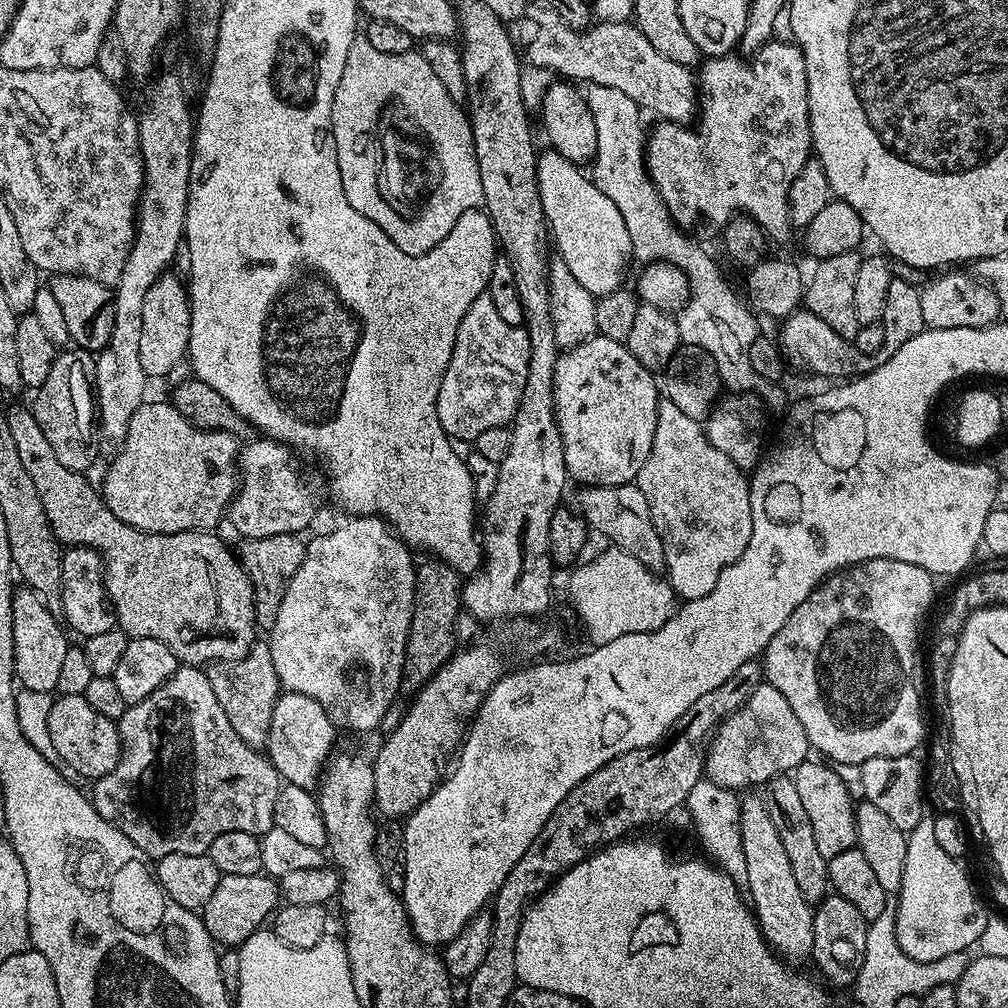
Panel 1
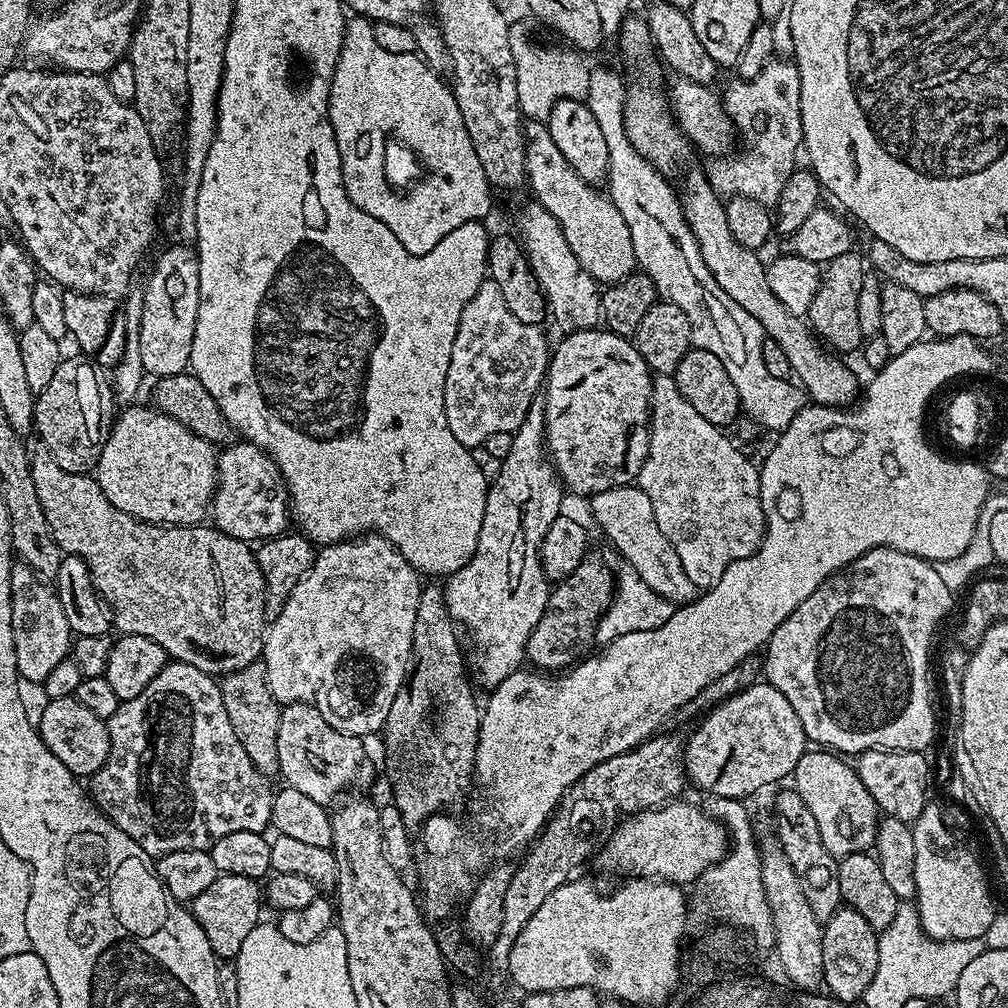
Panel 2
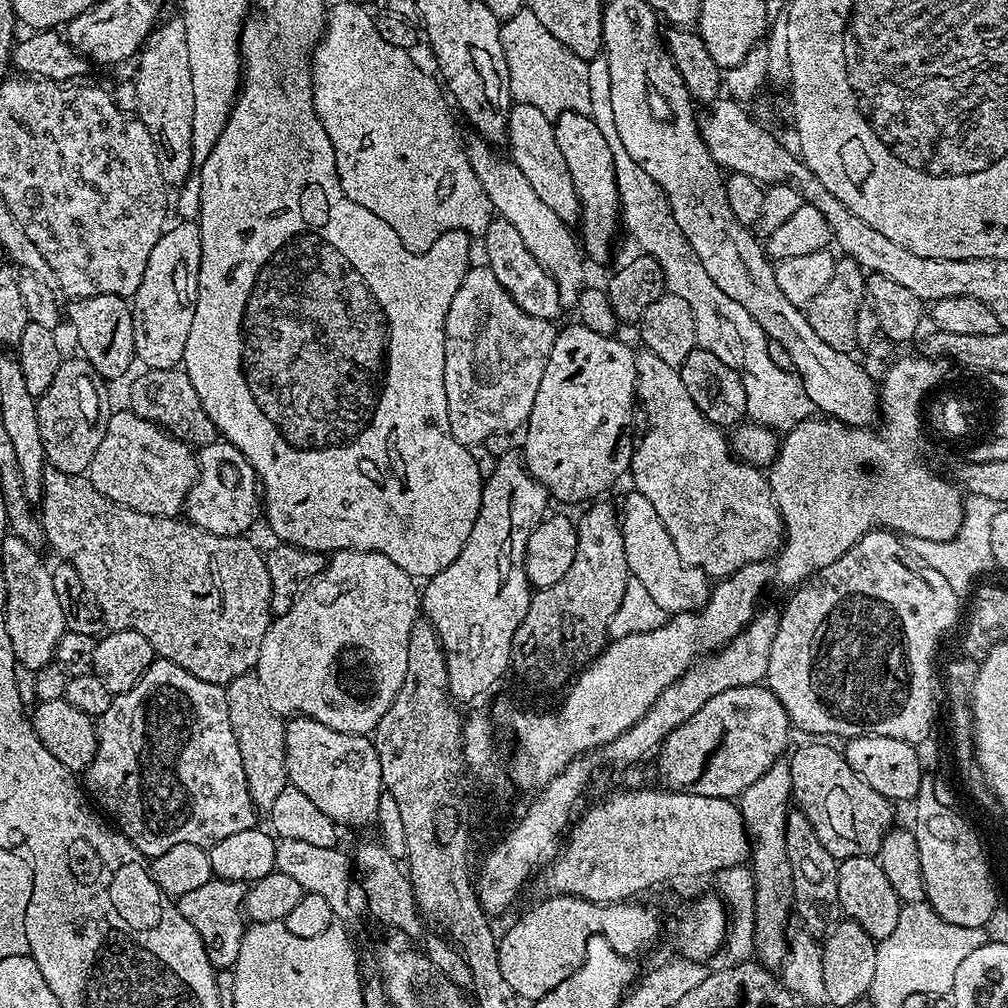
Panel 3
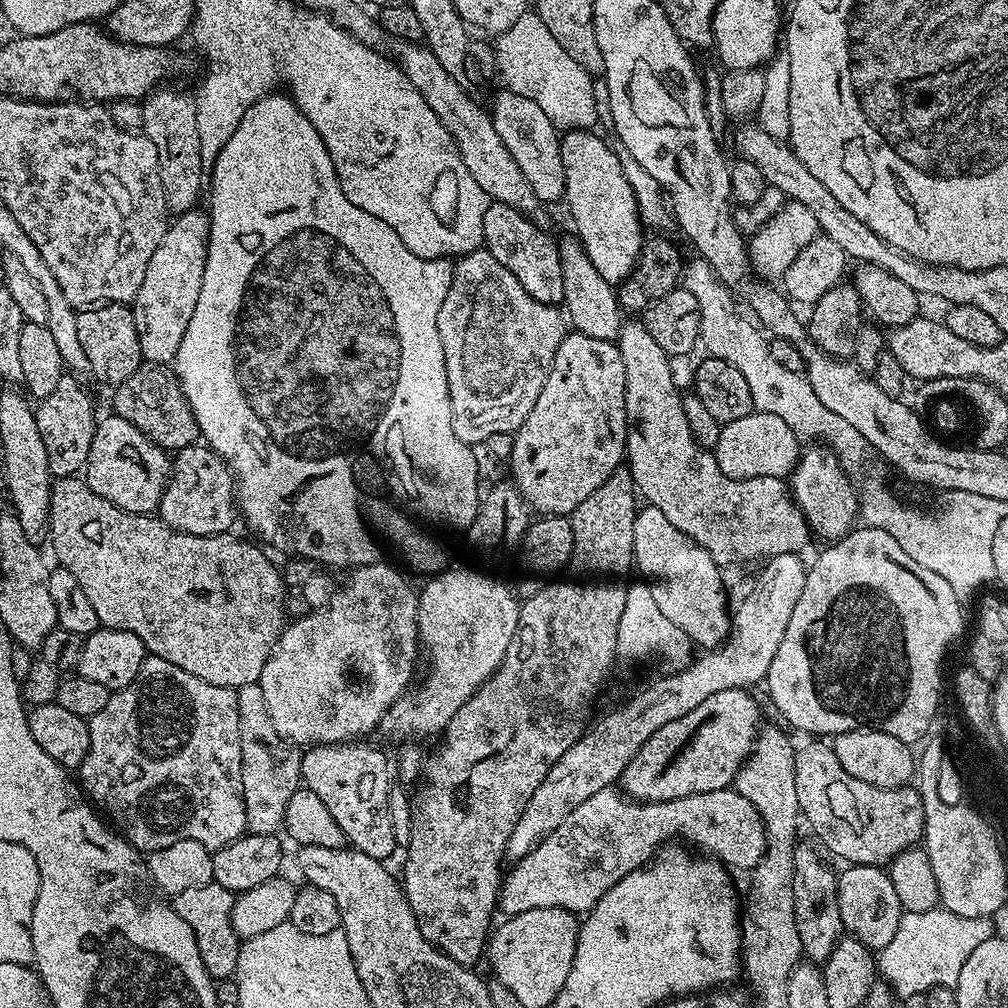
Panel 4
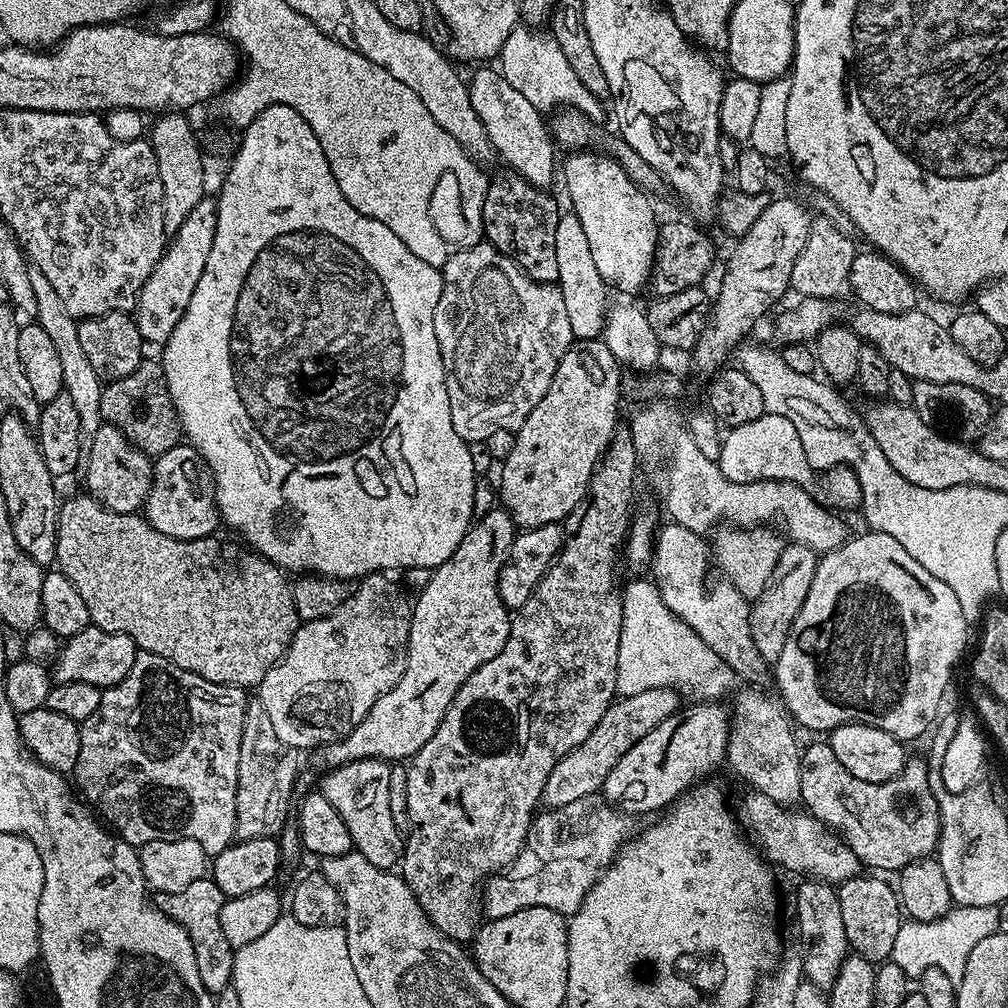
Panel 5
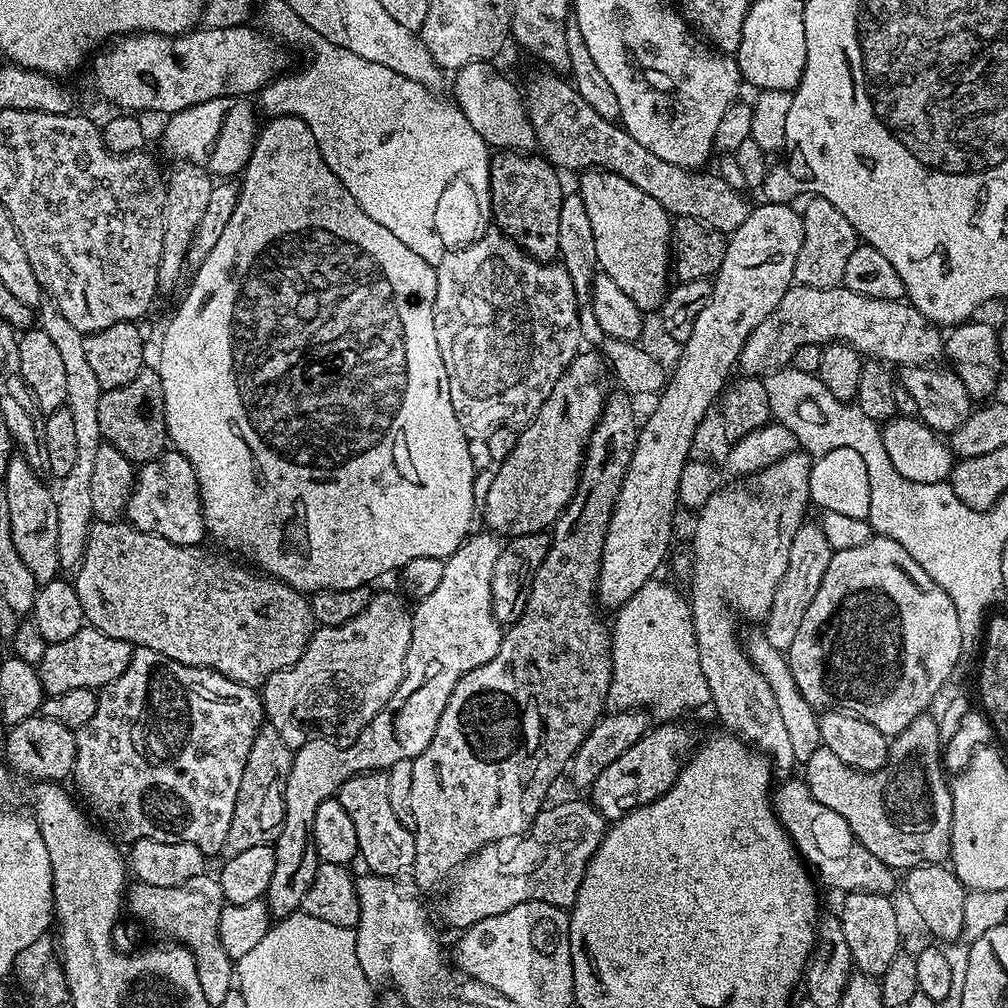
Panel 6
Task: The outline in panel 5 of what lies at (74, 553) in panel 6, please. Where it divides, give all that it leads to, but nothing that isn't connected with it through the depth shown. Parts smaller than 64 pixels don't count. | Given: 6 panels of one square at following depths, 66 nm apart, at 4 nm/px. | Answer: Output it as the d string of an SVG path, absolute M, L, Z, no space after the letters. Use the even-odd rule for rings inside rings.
M29 267L30 282L34 289L34 298L38 301L38 310L34 314L35 323L46 330L47 336L54 342L58 350L58 358L62 362L62 378L64 379L64 391L69 398L73 399L74 406L78 409L78 422L80 423L80 433L86 438L93 436L100 429L101 424L105 423L102 414L102 394L104 384L100 376L94 374L94 366L86 358L86 353L82 351L82 345L78 339L78 320L66 310L62 298L58 298L54 286L50 286L50 281L46 279L46 274L36 267Z

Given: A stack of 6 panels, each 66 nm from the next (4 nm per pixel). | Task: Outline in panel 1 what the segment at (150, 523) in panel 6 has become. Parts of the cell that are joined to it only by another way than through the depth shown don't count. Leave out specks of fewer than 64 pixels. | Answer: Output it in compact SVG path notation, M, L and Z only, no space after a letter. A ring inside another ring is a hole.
M256 438L238 452L240 483L236 497L228 505L227 519L244 540L270 538L274 534L300 534L316 516L320 500L316 488L300 473L293 449L279 440Z

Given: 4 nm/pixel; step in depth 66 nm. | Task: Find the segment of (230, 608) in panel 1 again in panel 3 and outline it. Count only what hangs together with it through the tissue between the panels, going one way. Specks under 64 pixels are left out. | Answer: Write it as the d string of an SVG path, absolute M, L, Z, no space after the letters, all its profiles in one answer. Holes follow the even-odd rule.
M51 466L45 467L44 470L44 491L40 493L38 515L41 524L44 525L44 539L47 547L49 549L52 547L60 555L61 561L67 562L70 566L74 566L74 570L78 570L78 578L82 578L82 586L99 606L103 623L111 631L134 630L138 634L142 634L142 638L146 638L146 642L150 642L150 646L155 650L159 659L169 660L182 666L182 670L194 674L194 678L202 678L202 682L227 686L234 678L255 669L258 654L262 650L262 638L266 638L266 630L272 624L274 617L268 562L265 553L259 552L248 541L248 538L210 534L203 532L201 528L193 528L191 524L180 518L151 516L142 514L138 510L130 510L126 506L110 502L110 498L98 494L98 490L94 490L94 486L88 481L87 475L62 474L62 470Z

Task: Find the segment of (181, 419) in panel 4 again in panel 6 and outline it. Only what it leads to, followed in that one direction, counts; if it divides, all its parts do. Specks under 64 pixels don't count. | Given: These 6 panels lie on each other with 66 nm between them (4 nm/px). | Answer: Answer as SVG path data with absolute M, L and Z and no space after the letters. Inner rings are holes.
M159 371L139 372L126 386L105 388L98 398L98 426L103 439L139 466L158 458L167 445L165 404Z

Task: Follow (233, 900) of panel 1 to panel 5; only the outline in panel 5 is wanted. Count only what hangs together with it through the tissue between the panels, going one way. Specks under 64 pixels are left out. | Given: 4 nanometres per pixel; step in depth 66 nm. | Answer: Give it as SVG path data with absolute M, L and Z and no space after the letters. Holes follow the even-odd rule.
M205 878L198 882L190 882L186 890L163 893L158 900L158 907L168 913L171 920L181 924L186 934L190 934L190 942L198 958L198 974L202 978L202 986L206 986L206 990L213 994L232 983L234 949L230 946L230 942L226 942L226 933L222 931L220 917L225 899L216 883L210 878Z

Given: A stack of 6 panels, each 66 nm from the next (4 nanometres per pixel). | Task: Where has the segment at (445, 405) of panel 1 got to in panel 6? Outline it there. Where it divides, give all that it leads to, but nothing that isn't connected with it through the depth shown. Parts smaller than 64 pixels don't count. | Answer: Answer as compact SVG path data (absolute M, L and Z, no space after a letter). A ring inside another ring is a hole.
M488 230L478 238L467 252L446 254L436 269L436 297L434 298L434 338L438 338L438 350L442 350L442 362L446 366L446 374L450 382L450 402L454 402L454 414L458 414L458 426L462 426L469 440L487 440L494 430L499 428L519 429L528 424L538 414L542 402L550 398L554 390L554 382L562 378L562 374L574 362L574 358L582 350L580 337L581 305L578 303L574 284L570 275L560 262L541 262L527 256L522 249L499 230Z

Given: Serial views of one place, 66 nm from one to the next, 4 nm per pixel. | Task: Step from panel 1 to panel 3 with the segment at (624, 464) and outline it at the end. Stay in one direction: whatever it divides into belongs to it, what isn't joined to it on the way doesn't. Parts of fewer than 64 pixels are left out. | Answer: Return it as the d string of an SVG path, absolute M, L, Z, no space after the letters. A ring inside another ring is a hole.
M580 322L574 323L573 328L561 327L554 338L554 346L550 350L550 358L546 362L546 370L542 374L542 382L538 382L538 394L534 394L534 406L528 415L528 423L523 429L524 453L522 459L529 474L548 489L548 495L553 501L561 500L564 504L580 504L595 501L611 484L629 475L632 466L632 453L634 451L634 436L632 440L632 408L637 407L636 399L636 355L633 349L628 349L622 341L616 340L615 335L603 336L594 330L585 328Z

